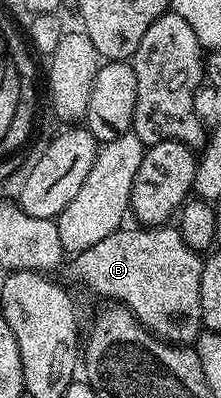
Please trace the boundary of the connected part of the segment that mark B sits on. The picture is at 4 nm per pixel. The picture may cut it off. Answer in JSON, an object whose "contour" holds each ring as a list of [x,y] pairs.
{"contour":[[[121,227],[116,230],[115,233],[109,235],[106,239],[102,239],[102,243],[94,243],[94,247],[90,247],[86,251],[75,254],[74,261],[76,261],[76,273],[93,289],[96,293],[101,293],[102,296],[108,297],[109,302],[119,303],[124,308],[129,309],[132,312],[136,320],[144,326],[145,329],[149,329],[155,337],[160,338],[162,341],[167,341],[174,345],[181,347],[188,347],[193,344],[199,338],[202,332],[202,326],[200,323],[200,300],[198,299],[198,290],[200,290],[202,284],[202,267],[204,262],[201,254],[196,253],[189,247],[187,243],[182,239],[179,228],[172,227],[135,227],[136,229],[128,229],[129,227]]]}

